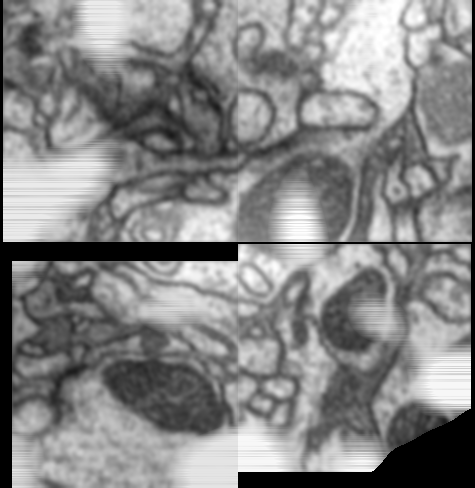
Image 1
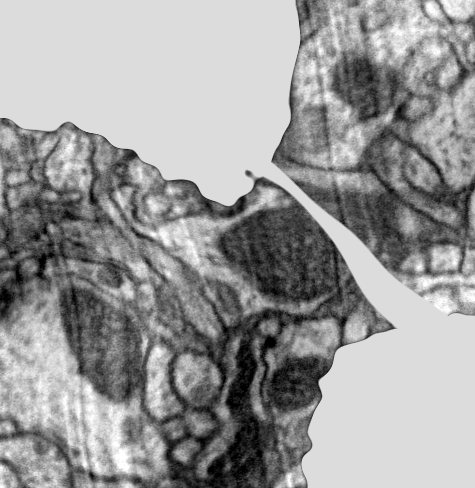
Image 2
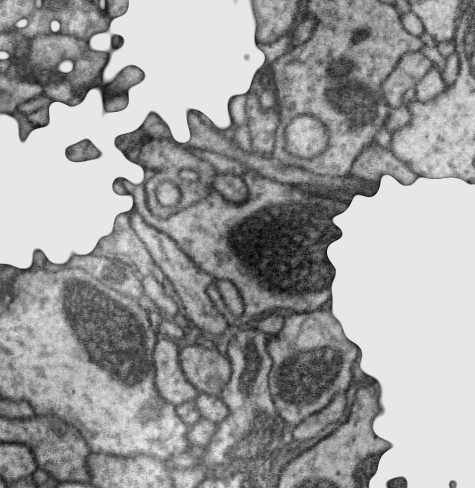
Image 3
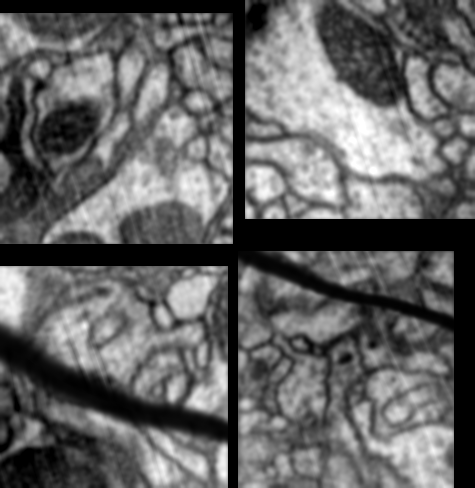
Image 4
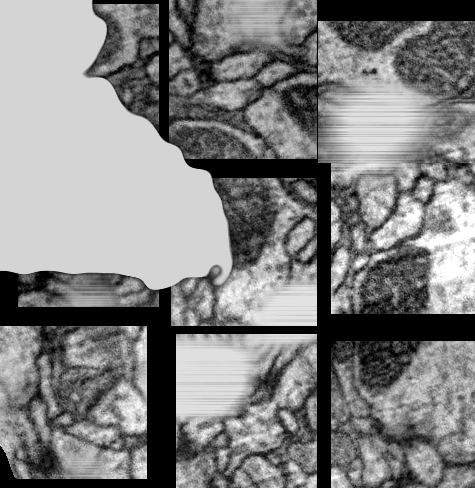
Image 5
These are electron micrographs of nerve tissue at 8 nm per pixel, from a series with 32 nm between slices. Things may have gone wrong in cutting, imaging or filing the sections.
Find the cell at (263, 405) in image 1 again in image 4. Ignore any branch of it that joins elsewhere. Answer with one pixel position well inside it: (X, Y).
(447, 127)

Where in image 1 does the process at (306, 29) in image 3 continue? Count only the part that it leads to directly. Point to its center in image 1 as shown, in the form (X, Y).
(209, 5)

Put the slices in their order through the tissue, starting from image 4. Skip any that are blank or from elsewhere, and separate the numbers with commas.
4, 2, 3, 5, 1

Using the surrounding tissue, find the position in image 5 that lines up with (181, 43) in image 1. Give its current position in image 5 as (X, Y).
(62, 299)

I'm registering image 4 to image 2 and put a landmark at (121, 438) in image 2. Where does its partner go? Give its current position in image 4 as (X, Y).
(390, 136)

